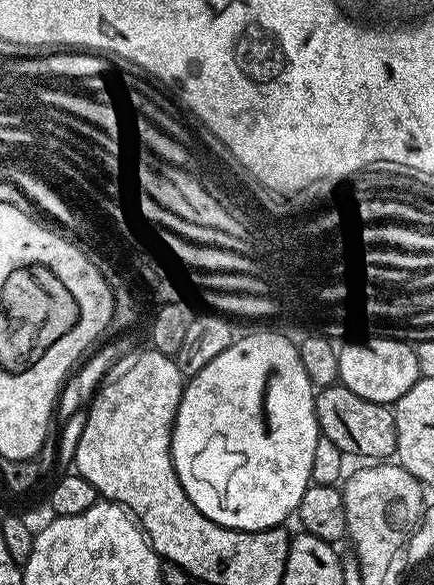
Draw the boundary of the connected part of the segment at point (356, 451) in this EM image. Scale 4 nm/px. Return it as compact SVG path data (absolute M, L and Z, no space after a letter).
M340 385L323 387L315 395L317 427L324 439L339 445L344 455L358 455L363 461L385 461L396 449L396 425L386 404L367 401L359 393Z

